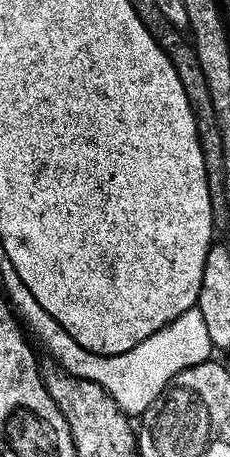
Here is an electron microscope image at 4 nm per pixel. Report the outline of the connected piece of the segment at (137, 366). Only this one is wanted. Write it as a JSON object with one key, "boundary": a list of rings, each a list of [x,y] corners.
{"boundary":[[[196,312],[176,316],[176,320],[148,336],[148,340],[144,340],[140,346],[132,348],[127,354],[93,354],[80,348],[80,344],[76,344],[76,340],[72,340],[72,336],[68,336],[68,332],[64,332],[60,324],[56,324],[56,320],[43,317],[41,321],[38,334],[46,341],[51,356],[55,358],[51,359],[73,378],[83,378],[103,386],[112,396],[112,400],[116,400],[119,408],[130,416],[142,415],[150,407],[150,402],[156,400],[159,392],[175,376],[207,361],[212,354],[204,316]]]}

